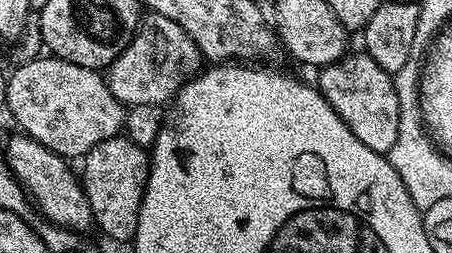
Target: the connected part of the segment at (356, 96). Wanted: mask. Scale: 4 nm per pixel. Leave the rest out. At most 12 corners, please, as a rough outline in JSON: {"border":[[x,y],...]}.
{"border":[[352,53],[318,71],[317,89],[373,152],[390,155],[395,80]]}

